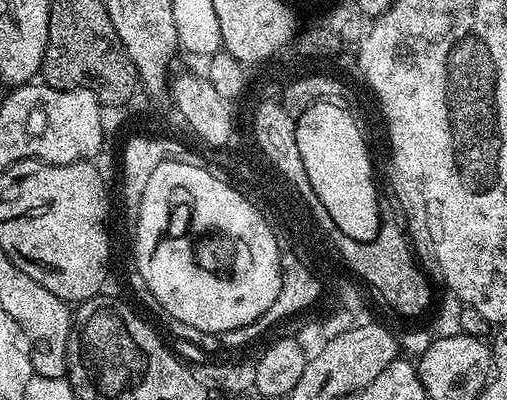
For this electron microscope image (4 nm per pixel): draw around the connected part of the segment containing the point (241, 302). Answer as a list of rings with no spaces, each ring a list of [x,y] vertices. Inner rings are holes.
[[[163,162],[162,166],[159,166],[158,170],[155,170],[147,180],[134,227],[136,227],[136,264],[134,264],[134,268],[135,271],[140,272],[147,292],[154,298],[163,300],[164,304],[167,304],[171,309],[172,314],[186,320],[189,324],[194,324],[202,332],[209,329],[236,327],[236,324],[247,323],[247,320],[259,315],[263,308],[271,303],[272,298],[276,295],[276,289],[279,289],[279,281],[283,276],[284,268],[284,264],[280,260],[282,249],[279,245],[273,244],[268,228],[264,227],[264,223],[261,223],[256,212],[248,207],[248,204],[245,204],[240,196],[228,191],[224,184],[217,183],[211,175],[204,175],[202,167],[186,166],[182,162]]]

